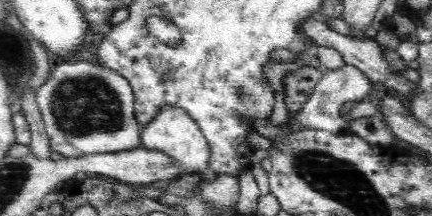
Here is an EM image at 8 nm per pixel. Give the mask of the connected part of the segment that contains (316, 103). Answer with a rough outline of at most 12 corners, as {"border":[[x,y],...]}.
{"border":[[356,67],[325,70],[305,105],[302,126],[350,133],[339,117],[365,100],[372,81]]}

